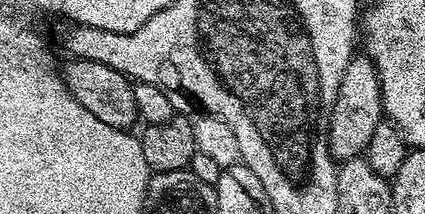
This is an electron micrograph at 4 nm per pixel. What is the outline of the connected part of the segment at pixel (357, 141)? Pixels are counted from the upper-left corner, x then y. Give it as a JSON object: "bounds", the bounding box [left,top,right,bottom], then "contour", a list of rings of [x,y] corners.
{"bounds":[329,57,382,161],"contour":[[[354,57],[349,60],[343,73],[343,81],[339,85],[339,93],[329,118],[329,152],[333,154],[334,160],[344,161],[364,156],[371,141],[371,133],[375,133],[382,122],[381,79],[369,58]]]}

